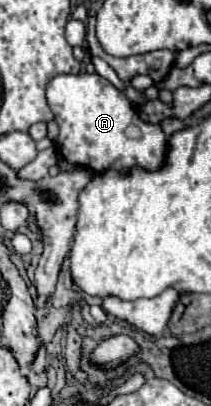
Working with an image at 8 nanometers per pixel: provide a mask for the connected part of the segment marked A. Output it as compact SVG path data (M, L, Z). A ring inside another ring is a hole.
M96 72L60 74L52 78L52 82L48 82L46 86L46 98L54 114L54 122L60 126L56 148L70 164L84 166L96 174L106 170L132 170L132 166L144 166L144 170L158 170L164 164L164 150L168 150L168 136L164 134L162 126L142 122L136 106Z

